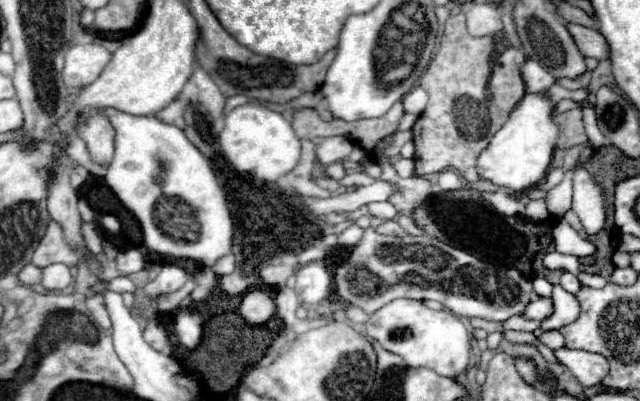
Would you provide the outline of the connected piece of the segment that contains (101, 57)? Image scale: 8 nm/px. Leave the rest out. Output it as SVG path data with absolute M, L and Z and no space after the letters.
M75 44L65 54L63 82L69 88L87 86L99 78L109 60L111 52L99 44Z

